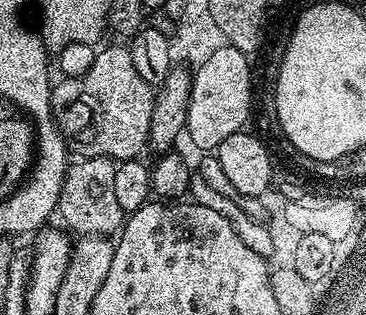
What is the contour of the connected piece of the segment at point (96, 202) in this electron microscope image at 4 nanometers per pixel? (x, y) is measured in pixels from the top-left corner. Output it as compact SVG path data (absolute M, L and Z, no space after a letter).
M109 156L83 157L81 161L76 161L65 172L63 188L60 191L57 213L61 215L67 229L77 235L111 237L117 235L126 219L126 213L115 195L115 169L117 163Z

